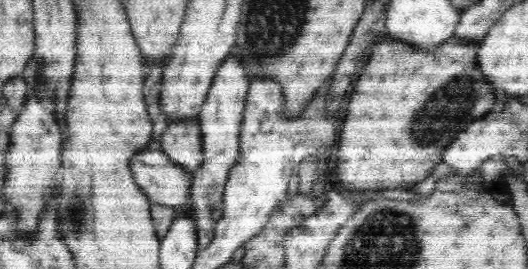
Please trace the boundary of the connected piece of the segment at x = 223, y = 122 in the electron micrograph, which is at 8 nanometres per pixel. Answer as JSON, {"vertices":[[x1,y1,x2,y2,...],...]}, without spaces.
{"vertices":[[228,55,218,67,218,74,212,80,205,97,204,106,200,109,200,127,203,133,203,164,194,174,195,181,191,188,192,200,196,206,195,220,197,226,198,250,205,249,215,236,214,222,210,220,210,208,220,206,223,202,224,186,231,176,231,168,235,167,242,154,240,131,243,124,243,112,250,80,244,72,244,67,237,60,237,56]]}

